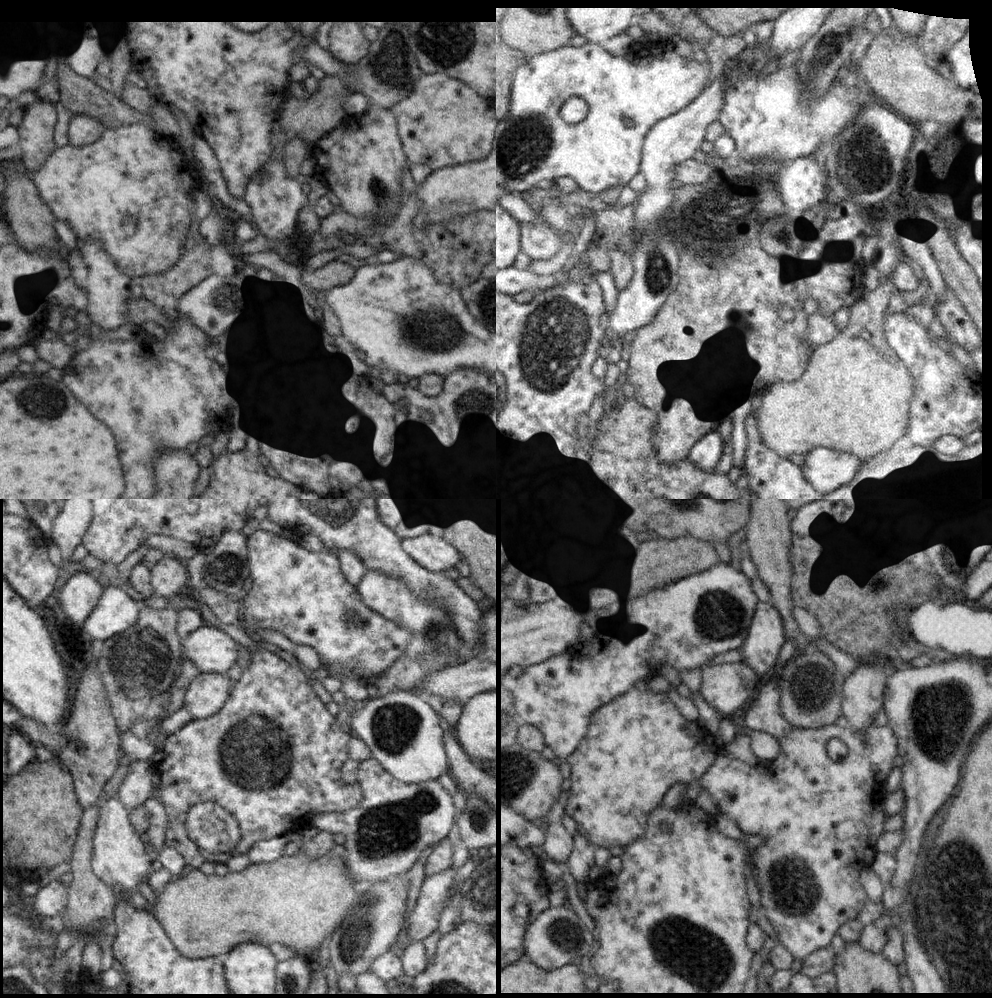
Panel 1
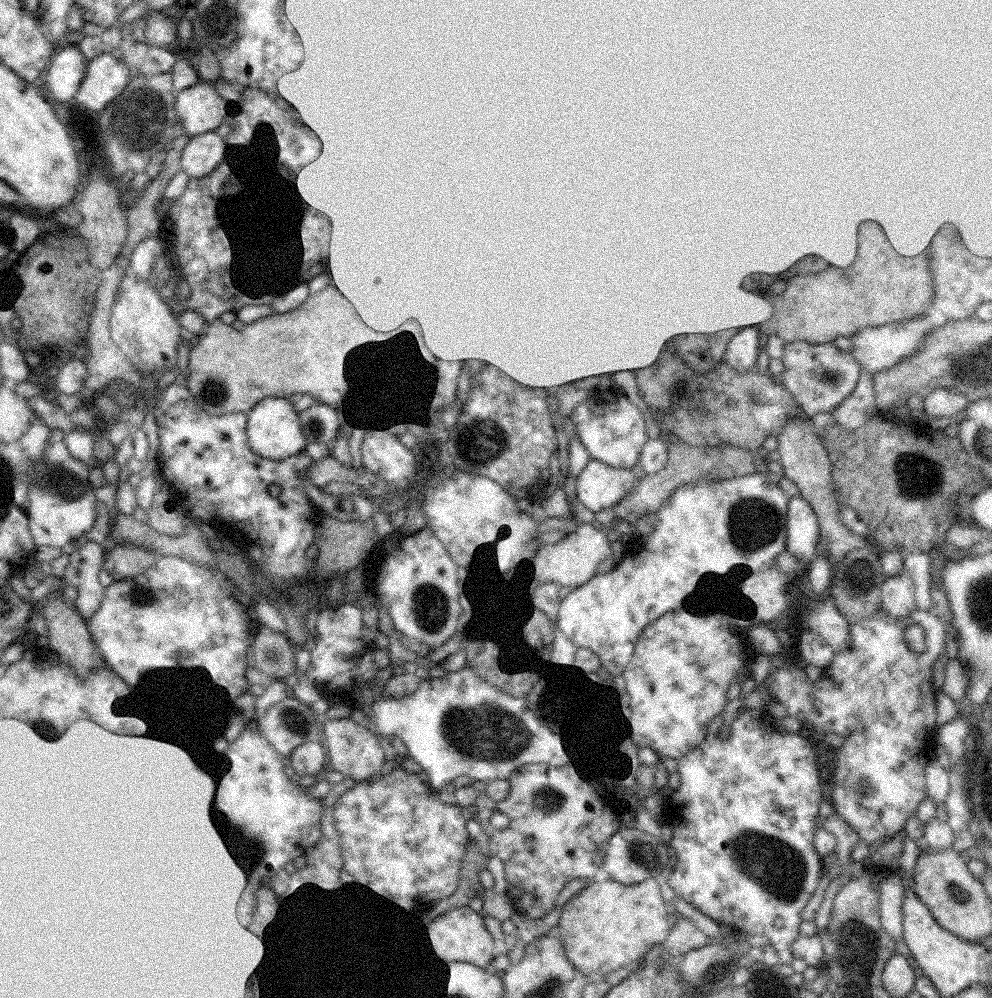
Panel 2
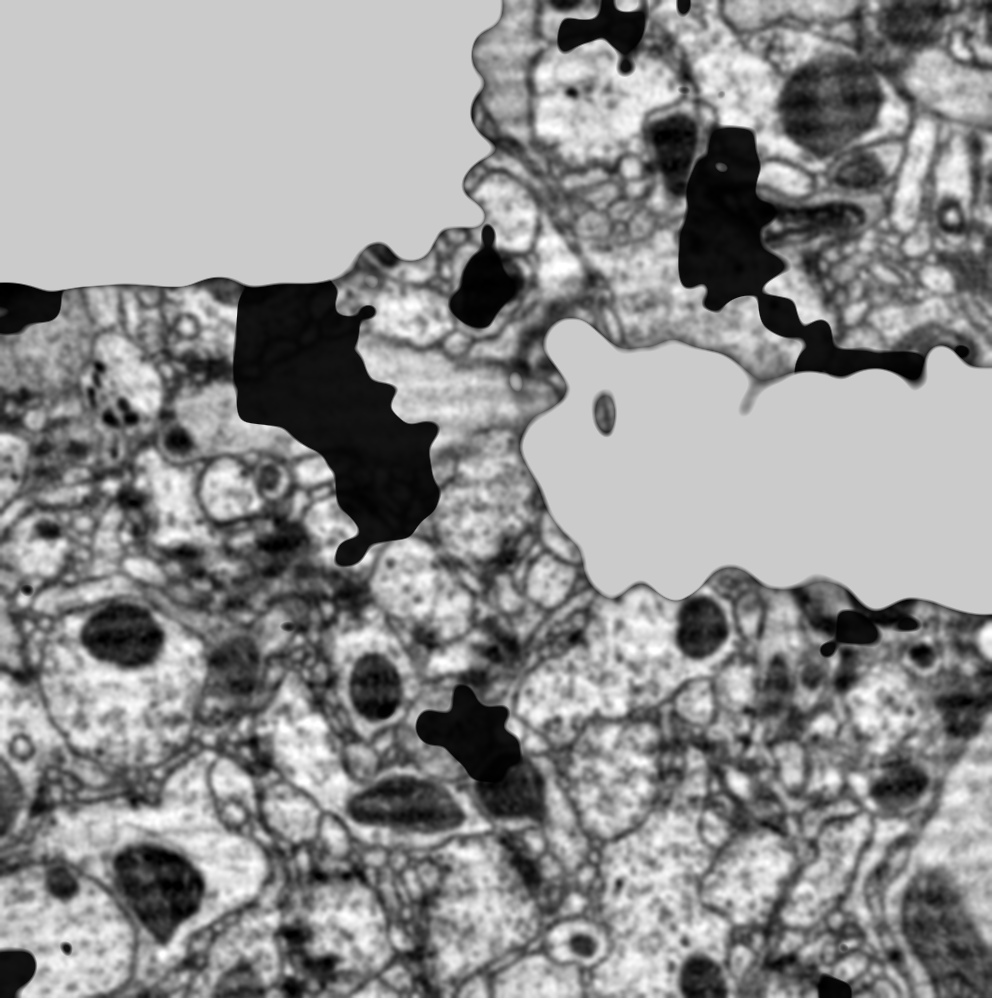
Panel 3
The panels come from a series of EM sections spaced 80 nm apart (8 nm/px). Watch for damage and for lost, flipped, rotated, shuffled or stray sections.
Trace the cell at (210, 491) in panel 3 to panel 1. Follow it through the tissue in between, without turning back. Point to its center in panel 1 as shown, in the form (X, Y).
(251, 970)

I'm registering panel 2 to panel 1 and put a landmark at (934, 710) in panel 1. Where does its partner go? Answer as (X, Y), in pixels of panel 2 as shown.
(982, 594)

